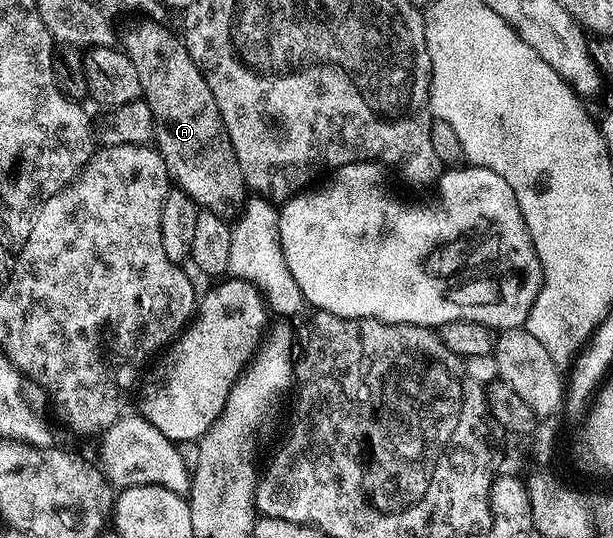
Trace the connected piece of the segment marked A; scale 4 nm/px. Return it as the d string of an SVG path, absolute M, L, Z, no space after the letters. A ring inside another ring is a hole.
M141 26L128 32L125 53L133 60L133 68L137 68L137 77L141 80L143 93L142 101L147 102L149 112L153 112L155 121L153 142L165 160L168 179L178 189L184 190L200 208L224 216L234 215L245 198L241 164L231 147L213 92L209 92L209 86L205 84L202 72L197 68L197 64L193 64L182 41L176 35L174 38L161 26Z

